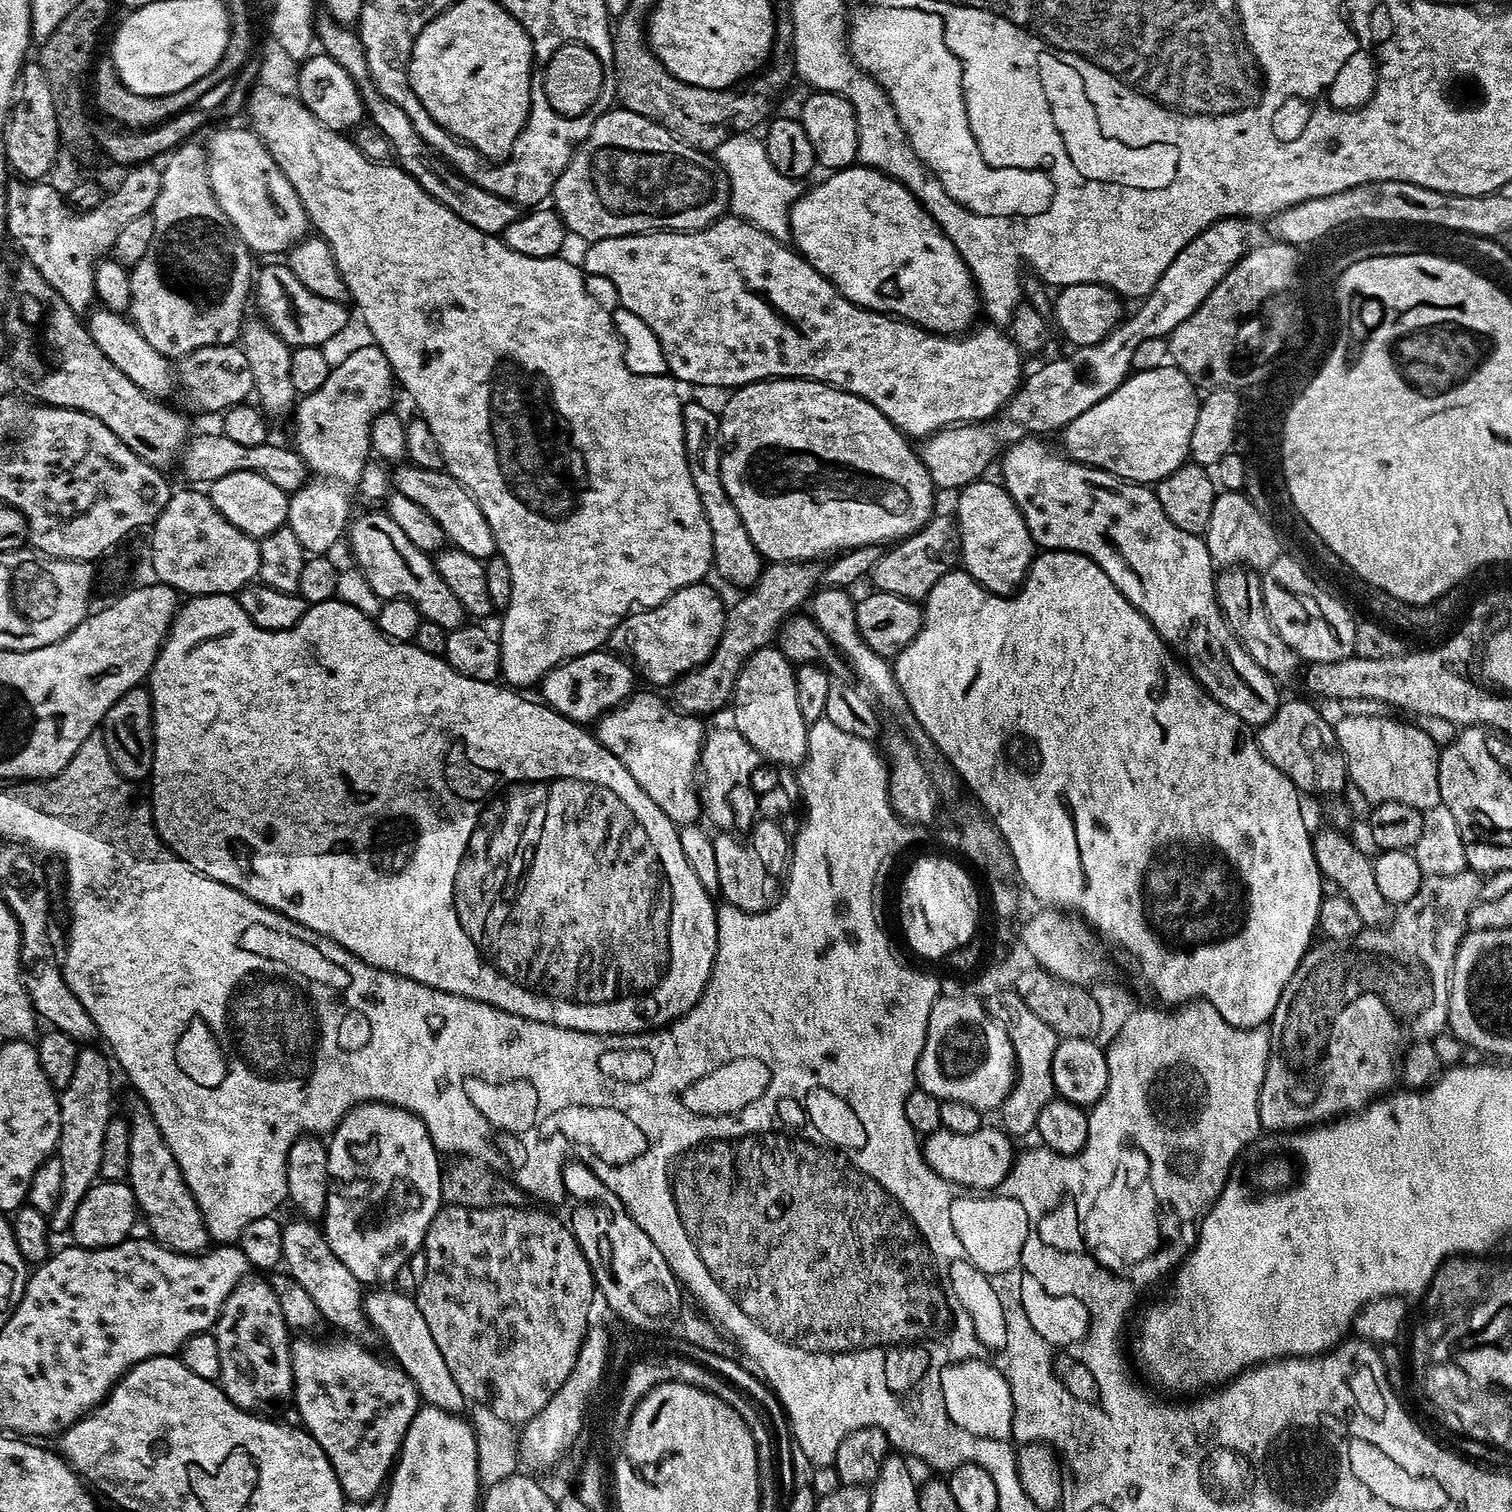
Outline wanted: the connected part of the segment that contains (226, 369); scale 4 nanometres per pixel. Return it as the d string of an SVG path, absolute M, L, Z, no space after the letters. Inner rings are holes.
M235 343L215 344L194 350L178 364L178 388L184 391L187 411L223 413L235 404L243 404L253 395L254 374L250 374L250 362L246 362L243 348Z

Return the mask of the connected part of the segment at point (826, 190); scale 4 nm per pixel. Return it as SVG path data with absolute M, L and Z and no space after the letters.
M853 166L841 168L825 176L828 177L821 184L814 185L805 196L804 193L797 195L796 201L792 203L792 210L788 213L788 227L795 251L808 260L810 266L814 266L814 270L818 270L818 274L825 276L847 300L858 306L869 308L871 312L887 312L889 316L898 316L901 320L909 320L911 324L916 324L927 332L939 332L941 336L967 333L977 323L975 320L976 312L978 316L978 293L975 283L966 262L958 254L954 242L950 242L950 238L941 230L935 218L920 205L916 195L894 178L890 178L884 172L879 172L877 168Z

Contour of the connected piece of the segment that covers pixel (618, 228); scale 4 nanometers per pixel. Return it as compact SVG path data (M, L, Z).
M613 106L596 119L590 134L580 143L576 153L570 158L566 170L562 170L558 182L552 188L550 200L554 205L554 211L562 218L564 227L574 234L582 234L582 238L591 242L602 238L614 238L615 236L639 236L642 232L696 232L699 228L710 226L729 211L730 189L728 187L728 176L709 153L700 152L696 148L686 146L686 142L670 135L666 129L655 124L650 118L642 118L642 114L634 114L625 108Z

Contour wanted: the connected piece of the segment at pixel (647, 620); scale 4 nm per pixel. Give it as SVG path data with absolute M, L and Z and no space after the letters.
M708 582L691 584L685 588L679 588L670 598L666 598L658 606L637 610L621 620L610 637L611 651L627 658L634 665L635 671L641 677L644 676L652 684L665 684L671 686L676 683L679 676L684 676L690 670L710 659L712 651L718 646L724 629L724 617L726 604L716 597L714 589Z

